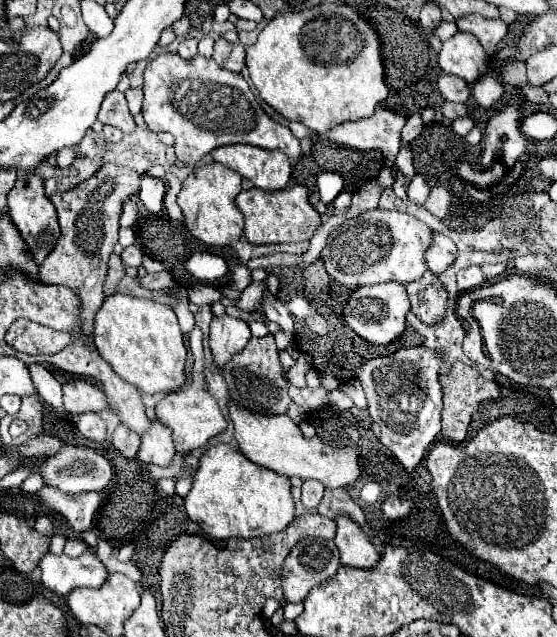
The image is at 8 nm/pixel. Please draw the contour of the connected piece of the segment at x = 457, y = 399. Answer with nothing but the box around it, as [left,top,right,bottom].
[441,363,499,443]

